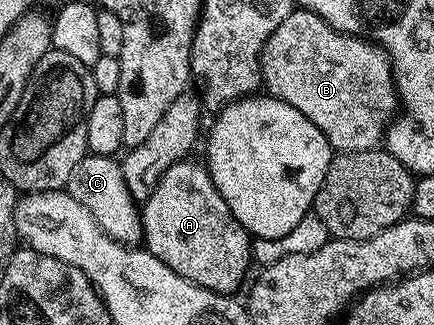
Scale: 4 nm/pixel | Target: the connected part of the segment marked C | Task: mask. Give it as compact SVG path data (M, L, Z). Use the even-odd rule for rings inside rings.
M98 153L85 156L71 175L67 192L71 194L99 223L99 227L111 239L124 245L140 246L143 241L141 231L141 209L134 201L131 191L127 191L127 179L123 179L121 161L116 156L104 157Z

